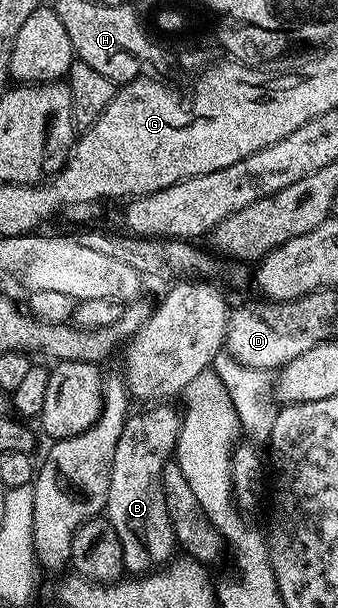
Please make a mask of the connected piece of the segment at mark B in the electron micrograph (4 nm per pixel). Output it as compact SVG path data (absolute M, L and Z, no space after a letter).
M150 409L147 413L136 414L135 417L134 414L127 416L124 431L120 431L120 439L116 443L116 451L110 468L110 486L104 517L120 539L127 574L145 575L151 572L155 566L165 562L171 556L171 554L169 555L170 549L175 546L176 538L166 510L166 500L162 494L161 483L166 462L171 460L172 454L177 450L178 433L181 430L182 418L179 410L177 412L174 409Z

